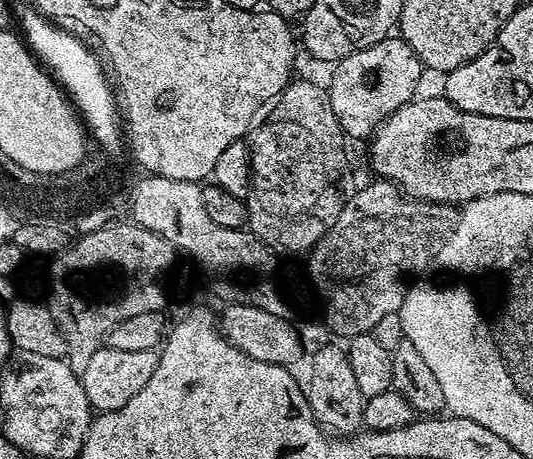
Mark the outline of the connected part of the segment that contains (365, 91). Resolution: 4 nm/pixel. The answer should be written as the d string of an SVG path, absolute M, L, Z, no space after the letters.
M392 34L386 40L377 42L365 50L357 50L346 56L344 60L334 65L335 73L329 83L329 95L333 114L337 114L337 122L341 126L344 137L366 141L383 121L388 120L401 106L416 99L419 88L419 79L425 75L423 63L417 54L398 35Z

